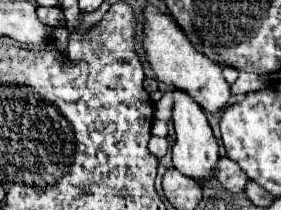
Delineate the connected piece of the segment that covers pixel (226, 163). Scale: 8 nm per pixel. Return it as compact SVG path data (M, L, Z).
M220 158L218 162L218 170L216 170L216 178L218 182L230 192L230 194L240 194L246 188L246 174L242 172L242 168L238 164L234 164L230 158Z

